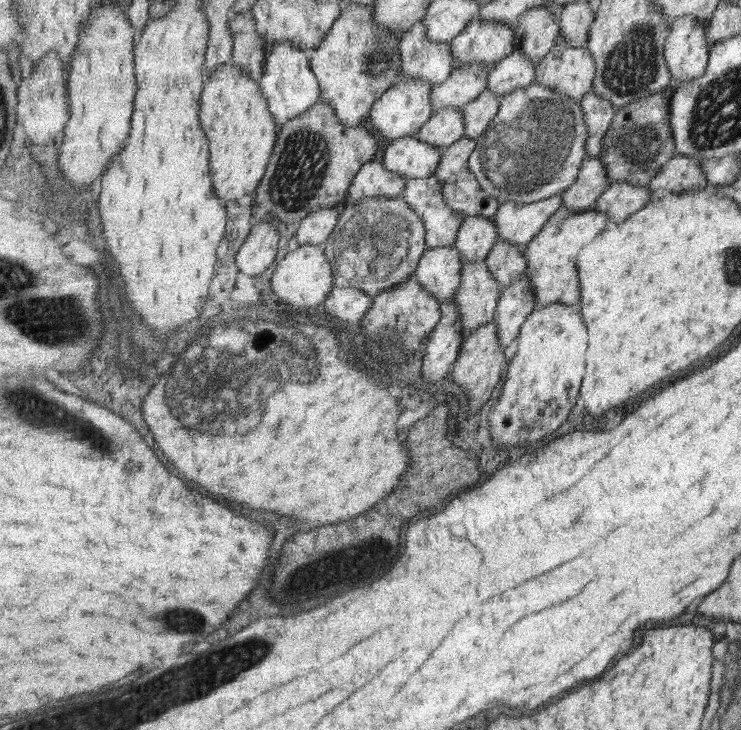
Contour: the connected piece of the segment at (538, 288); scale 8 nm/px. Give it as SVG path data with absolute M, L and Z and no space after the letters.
M596 207L580 212L559 209L541 232L525 246L525 258L529 266L526 276L533 282L537 296L537 308L563 302L567 306L580 306L581 274L579 253L595 237L599 237L610 225L610 218Z

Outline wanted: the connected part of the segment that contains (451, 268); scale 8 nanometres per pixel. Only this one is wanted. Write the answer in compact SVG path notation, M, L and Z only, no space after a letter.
M455 245L427 249L413 278L441 303L449 302L461 285L463 258Z

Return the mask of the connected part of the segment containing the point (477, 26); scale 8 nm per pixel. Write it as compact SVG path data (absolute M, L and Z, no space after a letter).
M474 18L462 33L451 41L451 52L460 64L485 62L492 66L508 57L516 49L516 42L515 26L495 20L489 22L483 18Z

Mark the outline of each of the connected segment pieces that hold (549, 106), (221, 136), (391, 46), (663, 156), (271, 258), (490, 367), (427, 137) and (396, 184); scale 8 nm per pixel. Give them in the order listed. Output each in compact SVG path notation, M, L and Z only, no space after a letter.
M534 82L527 88L517 89L501 98L501 110L491 121L486 133L477 140L477 148L470 158L470 168L483 190L501 205L504 202L529 204L547 200L555 194L564 193L576 183L587 156L585 145L588 138L589 126L581 102Z
M234 61L217 66L201 97L201 123L209 138L210 170L217 196L226 203L254 195L267 172L279 133L260 82L247 78L243 66Z
M349 3L343 5L342 14L335 21L332 29L328 32L324 41L318 46L310 58L313 72L315 72L322 90L321 99L333 106L341 122L345 126L357 126L371 114L373 105L377 99L381 98L387 90L398 83L405 82L407 76L401 74L401 48L399 43L403 39L404 32L389 32L383 26L375 22L375 7L371 5L361 5Z
M659 93L631 102L618 110L599 157L605 162L607 176L612 182L627 180L635 186L646 186L676 152L677 145L671 128L670 100Z
M268 218L255 225L239 252L235 254L235 264L241 273L251 277L263 274L277 258L279 238L279 232L268 223Z
M487 322L485 326L477 328L470 339L462 344L459 358L455 361L452 372L449 374L453 384L457 384L465 390L469 397L469 414L479 414L481 406L491 398L495 386L501 382L501 372L505 366L505 352L500 346L499 334L497 334L497 322Z
M445 106L434 112L417 137L431 146L446 149L465 137L464 108Z
M369 161L361 167L351 183L348 192L348 203L359 204L367 198L402 196L409 178L389 172L383 162Z

